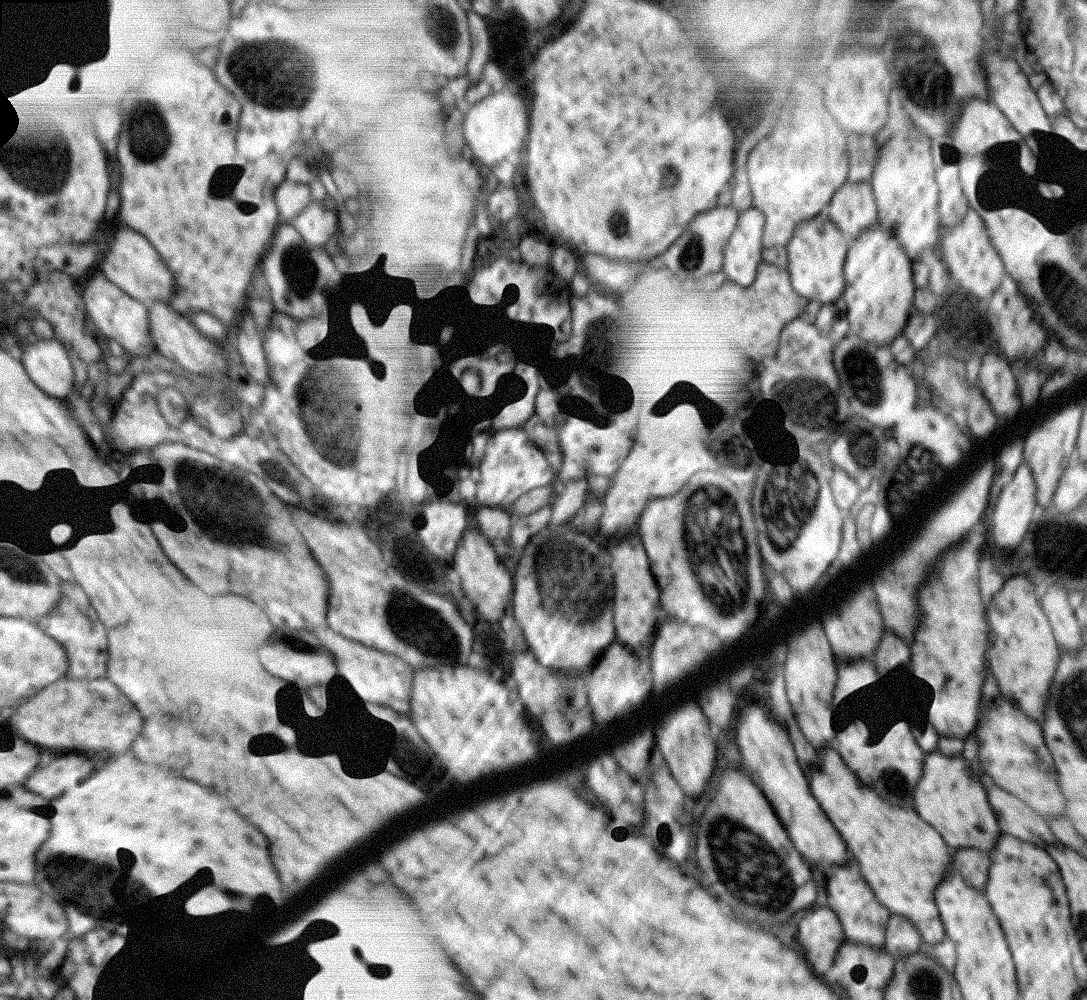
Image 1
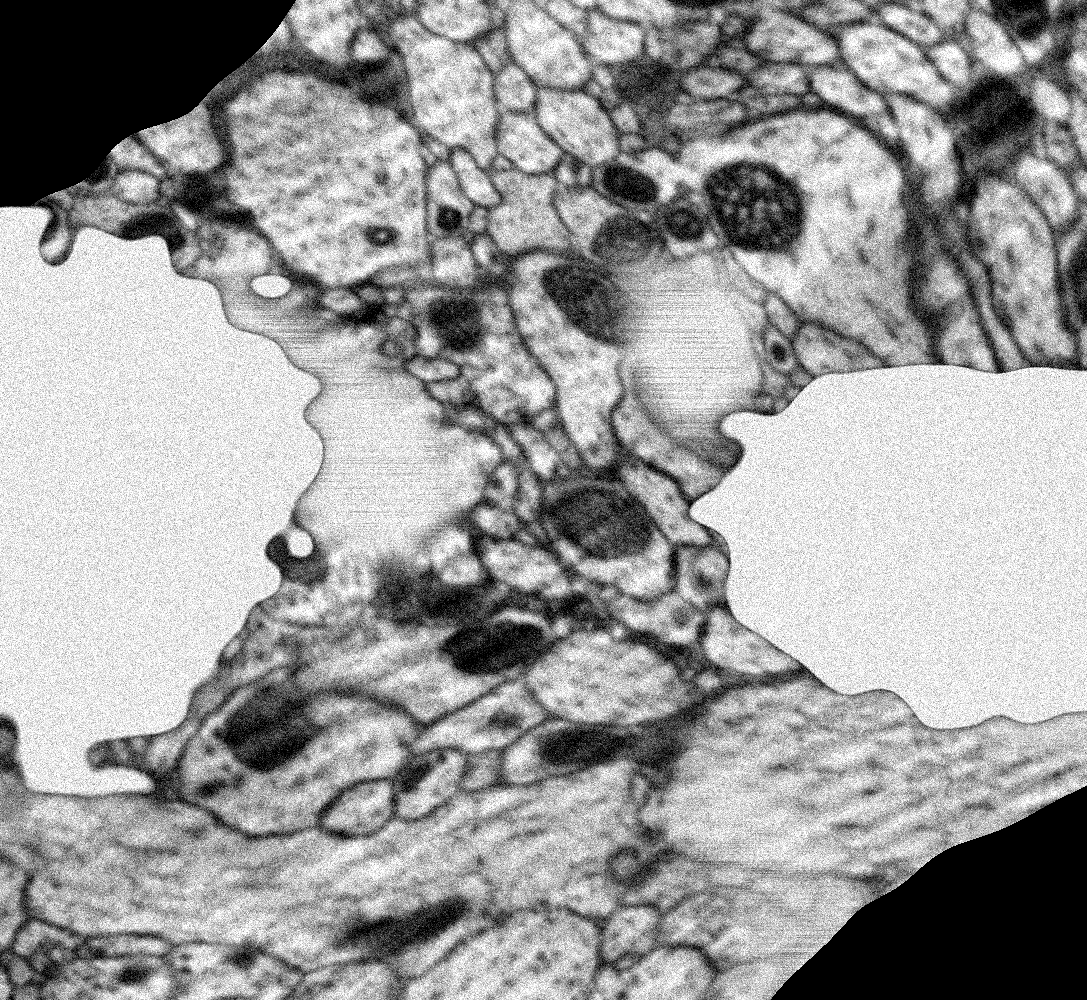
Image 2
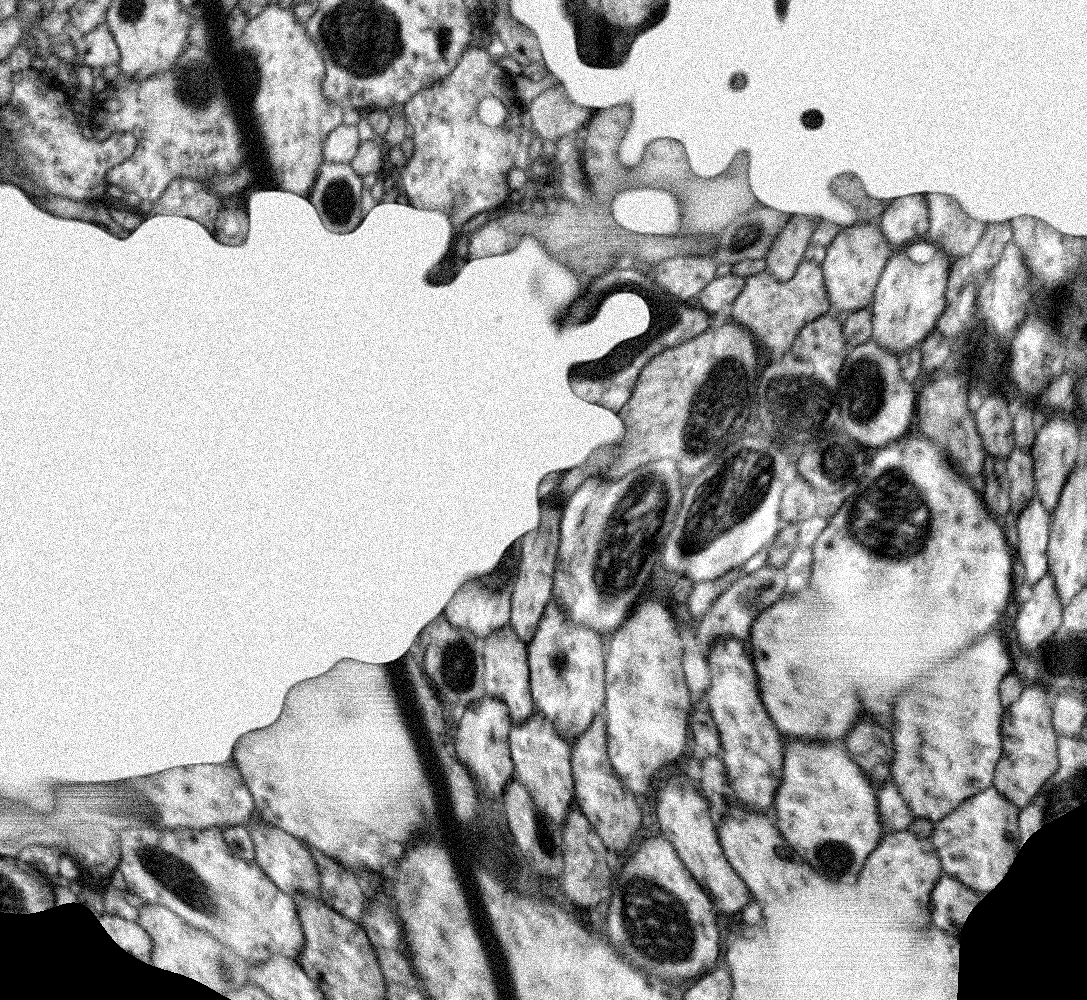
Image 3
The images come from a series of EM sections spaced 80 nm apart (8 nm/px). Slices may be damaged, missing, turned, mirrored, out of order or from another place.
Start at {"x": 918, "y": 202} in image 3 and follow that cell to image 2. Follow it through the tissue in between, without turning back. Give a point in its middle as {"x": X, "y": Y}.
{"x": 514, "y": 88}

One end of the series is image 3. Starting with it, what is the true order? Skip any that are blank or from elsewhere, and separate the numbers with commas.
3, 1, 2

